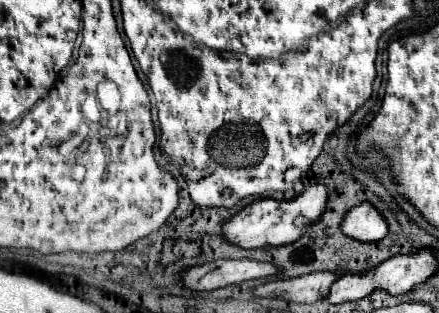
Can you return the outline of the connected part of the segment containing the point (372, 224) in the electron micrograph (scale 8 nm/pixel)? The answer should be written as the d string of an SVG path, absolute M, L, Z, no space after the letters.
M364 202L346 212L344 220L340 222L340 230L344 236L358 242L378 242L386 236L388 226L384 216L372 204Z

